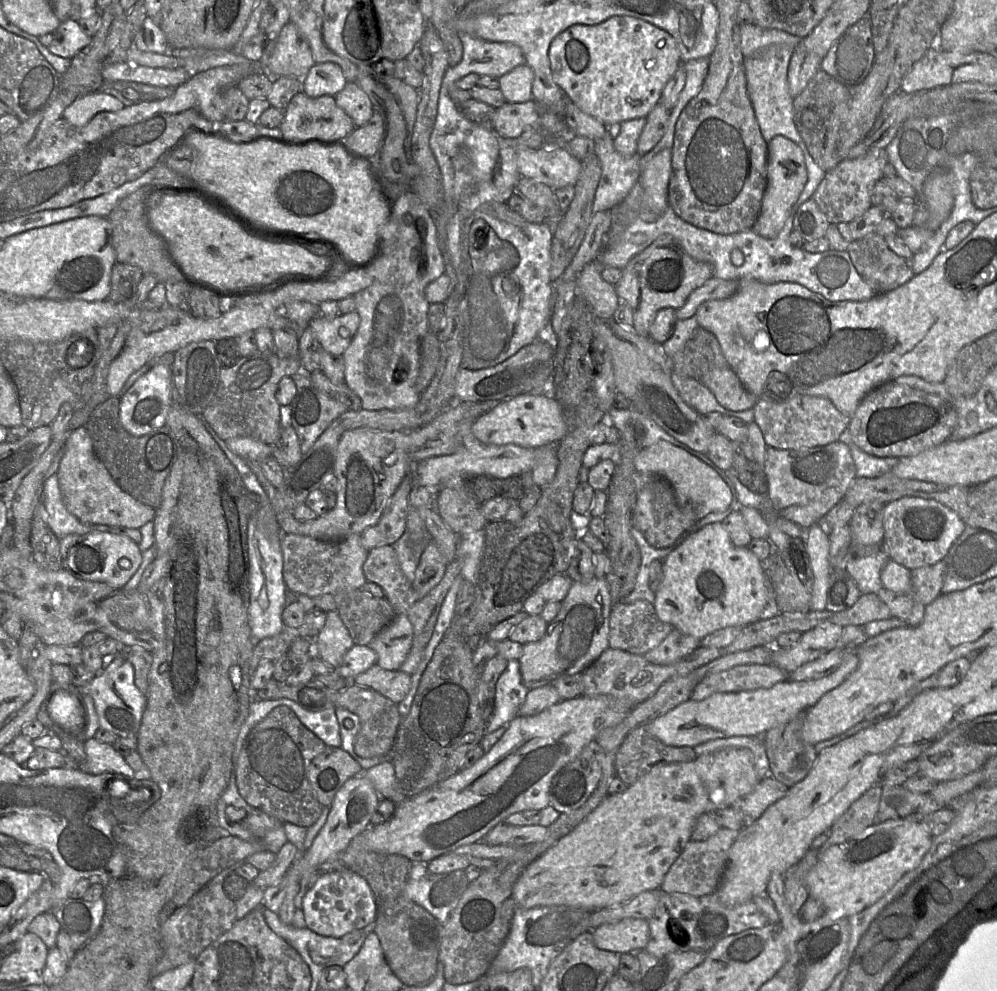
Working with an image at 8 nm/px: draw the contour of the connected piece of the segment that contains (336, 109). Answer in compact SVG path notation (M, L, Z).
M305 93L296 94L284 110L284 118L279 129L284 138L291 142L322 140L329 143L346 142L346 137L356 128L351 117L340 108L334 96L309 97Z

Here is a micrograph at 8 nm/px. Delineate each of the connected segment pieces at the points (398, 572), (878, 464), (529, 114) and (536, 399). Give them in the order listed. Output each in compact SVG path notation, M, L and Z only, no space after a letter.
M392 545L373 548L363 565L368 582L379 585L385 598L398 615L407 615L410 608L420 599L400 568L396 551Z
M849 427L841 434L840 441L847 444L855 463L856 478L875 478L887 472L899 462L896 457L877 457L862 451L851 438Z
M531 99L526 102L506 102L502 107L496 108L493 115L493 129L505 138L521 135L538 117L540 107Z
M549 382L542 393L524 393L501 399L495 408L482 414L474 422L473 435L482 443L494 445L516 444L526 448L538 448L547 444L558 444L570 428L560 403L554 398L555 390L553 383Z

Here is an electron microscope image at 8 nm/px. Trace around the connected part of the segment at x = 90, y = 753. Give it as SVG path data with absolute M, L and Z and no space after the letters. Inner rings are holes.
M95 738L85 741L86 761L80 770L92 775L115 773L134 779L135 771L112 744L100 742Z

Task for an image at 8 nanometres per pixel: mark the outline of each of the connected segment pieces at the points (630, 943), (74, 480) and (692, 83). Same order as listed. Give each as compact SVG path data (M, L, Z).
M626 918L592 929L594 944L601 950L617 954L643 950L650 938L648 920Z
M86 426L79 427L69 435L56 474L66 509L83 524L140 529L155 518L156 509L139 502L115 482L96 456Z
M710 57L691 59L684 63L686 82L679 95L676 105L670 112L670 119L667 125L667 128L668 126L673 126L673 133L675 133L676 122L683 108L702 89L705 78L708 74L709 64Z

